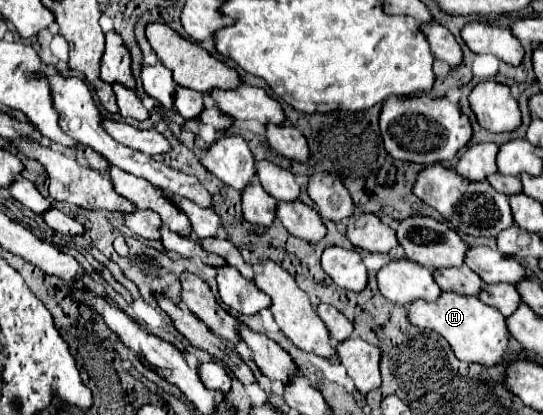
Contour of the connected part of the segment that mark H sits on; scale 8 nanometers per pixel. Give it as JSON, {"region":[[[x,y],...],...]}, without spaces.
{"region":[[[443,292],[437,302],[423,302],[423,300],[413,302],[411,306],[407,306],[407,316],[411,324],[441,334],[449,342],[459,360],[477,362],[487,368],[503,364],[503,356],[507,352],[511,336],[507,332],[507,322],[499,310],[483,304],[477,296],[459,296]]]}

